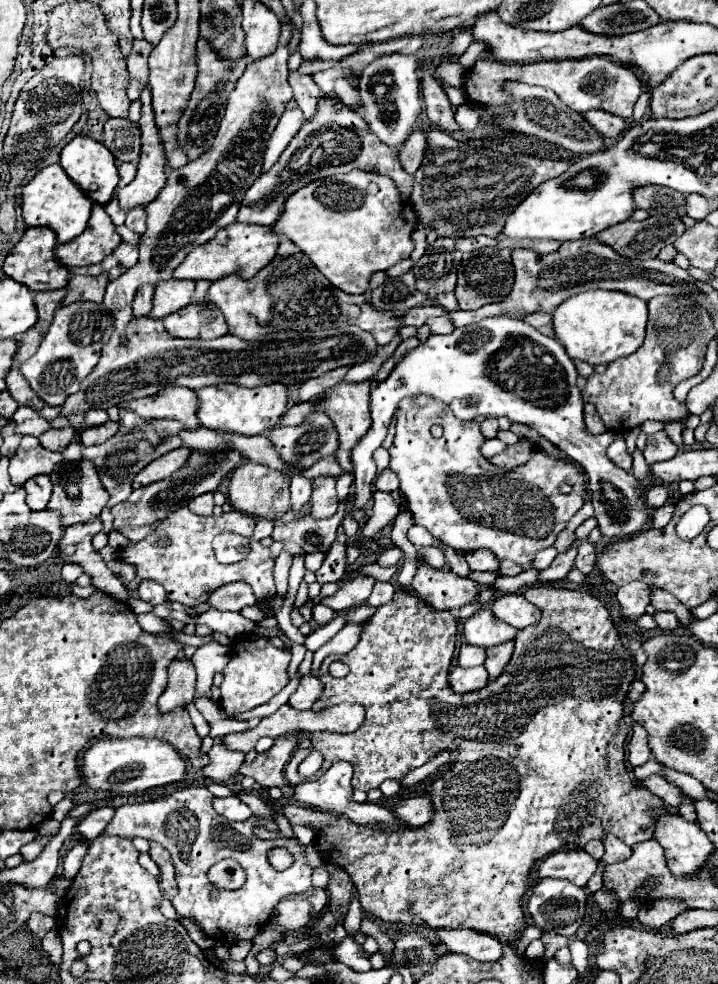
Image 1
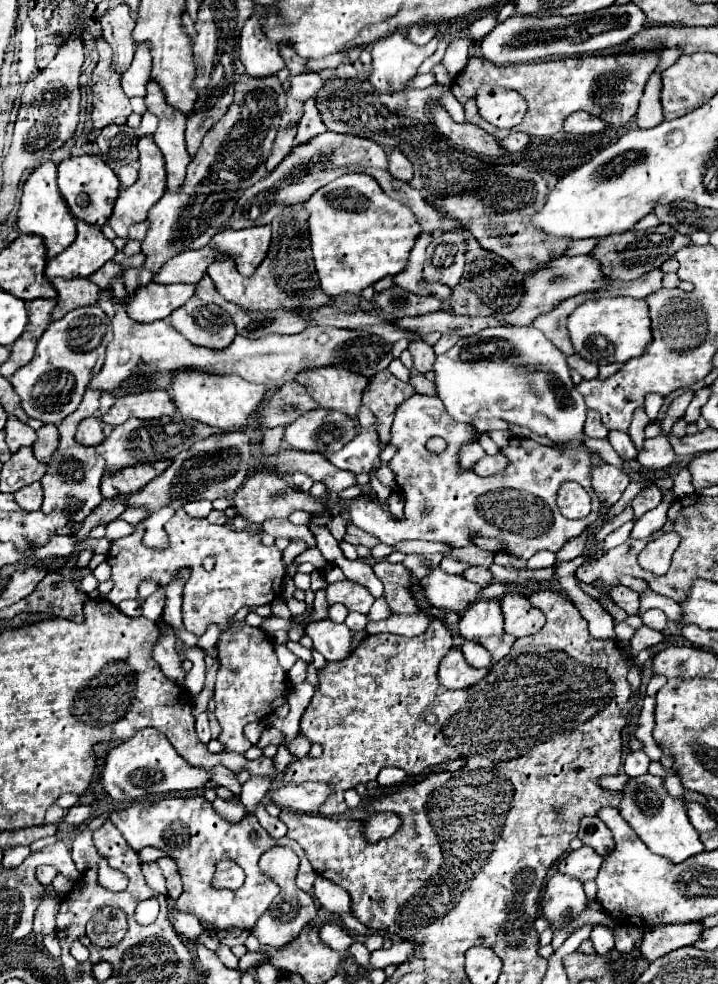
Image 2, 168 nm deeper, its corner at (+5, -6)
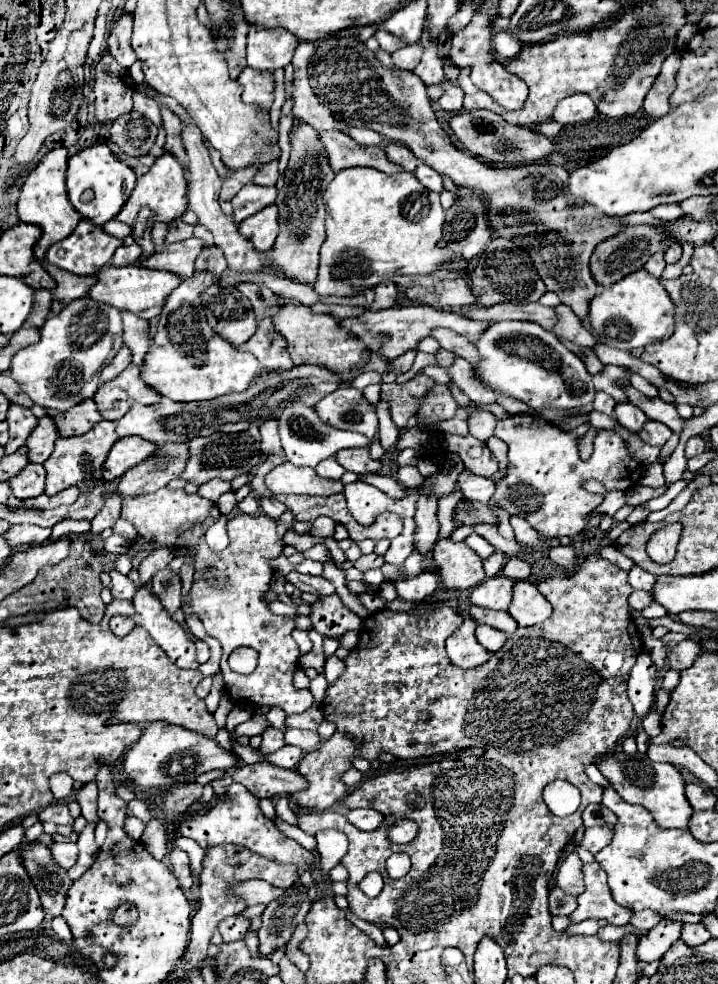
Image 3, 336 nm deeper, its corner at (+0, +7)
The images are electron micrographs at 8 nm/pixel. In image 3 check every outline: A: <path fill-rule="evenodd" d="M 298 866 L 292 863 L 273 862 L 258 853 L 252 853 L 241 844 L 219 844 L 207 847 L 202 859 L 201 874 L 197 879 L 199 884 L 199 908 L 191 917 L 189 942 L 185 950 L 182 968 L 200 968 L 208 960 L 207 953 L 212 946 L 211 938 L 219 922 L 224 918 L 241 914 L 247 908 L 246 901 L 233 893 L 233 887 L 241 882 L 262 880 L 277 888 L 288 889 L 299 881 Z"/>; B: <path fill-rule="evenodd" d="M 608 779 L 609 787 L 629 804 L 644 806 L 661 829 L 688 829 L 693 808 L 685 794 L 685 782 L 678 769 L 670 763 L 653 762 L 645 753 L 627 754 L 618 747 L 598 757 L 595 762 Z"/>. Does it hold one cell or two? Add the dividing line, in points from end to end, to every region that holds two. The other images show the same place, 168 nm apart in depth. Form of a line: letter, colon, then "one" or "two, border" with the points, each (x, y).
A: one
B: one

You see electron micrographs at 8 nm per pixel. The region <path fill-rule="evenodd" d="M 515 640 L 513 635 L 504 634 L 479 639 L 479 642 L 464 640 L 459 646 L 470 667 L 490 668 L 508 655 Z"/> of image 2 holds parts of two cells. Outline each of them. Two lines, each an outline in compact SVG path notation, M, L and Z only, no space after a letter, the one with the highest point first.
M504 634L500 636L491 636L483 639L479 639L479 642L491 655L491 664L496 665L503 657L508 655L511 646L513 646L514 641L516 640L513 635Z
M464 640L459 643L465 661L474 668L490 668L491 655L476 641Z

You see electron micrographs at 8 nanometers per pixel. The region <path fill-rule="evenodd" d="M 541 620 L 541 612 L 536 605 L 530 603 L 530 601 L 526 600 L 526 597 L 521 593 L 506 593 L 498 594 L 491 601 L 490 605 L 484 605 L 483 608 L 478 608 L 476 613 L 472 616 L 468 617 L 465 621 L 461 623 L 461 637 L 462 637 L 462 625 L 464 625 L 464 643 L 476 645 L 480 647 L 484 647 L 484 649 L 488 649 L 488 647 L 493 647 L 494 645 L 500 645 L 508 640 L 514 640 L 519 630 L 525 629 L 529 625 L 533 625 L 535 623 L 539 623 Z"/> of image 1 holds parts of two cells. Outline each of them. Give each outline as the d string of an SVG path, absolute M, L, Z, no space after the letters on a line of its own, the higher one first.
M517 592L496 595L491 601L490 608L495 617L518 630L539 623L541 620L540 609L526 600L523 594Z
M484 605L483 608L478 608L478 610L476 610L476 613L474 613L472 616L468 617L468 619L466 619L465 621L462 621L462 623L461 623L461 637L462 637L462 625L464 625L464 637L466 637L466 639L463 639L464 643L484 647L484 649L488 649L488 647L493 647L494 645L500 645L508 640L514 640L517 633L519 632L519 630L516 629L516 627L513 627L512 625L508 625L508 623L504 623L504 621L495 617L494 613L492 612L492 608L490 608L490 605Z

